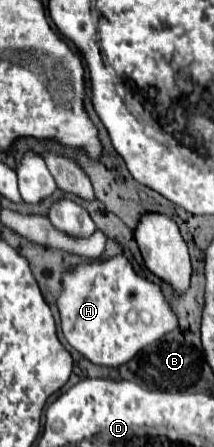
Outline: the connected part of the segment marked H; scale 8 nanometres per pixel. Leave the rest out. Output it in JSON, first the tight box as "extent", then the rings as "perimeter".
{"extent":[56,255,178,369],"perimeter":[[[124,255],[106,261],[86,261],[74,269],[64,269],[60,283],[62,289],[56,305],[60,311],[62,335],[70,347],[94,365],[118,369],[134,359],[142,347],[178,327],[178,315],[164,297],[162,287],[140,277]]]}

